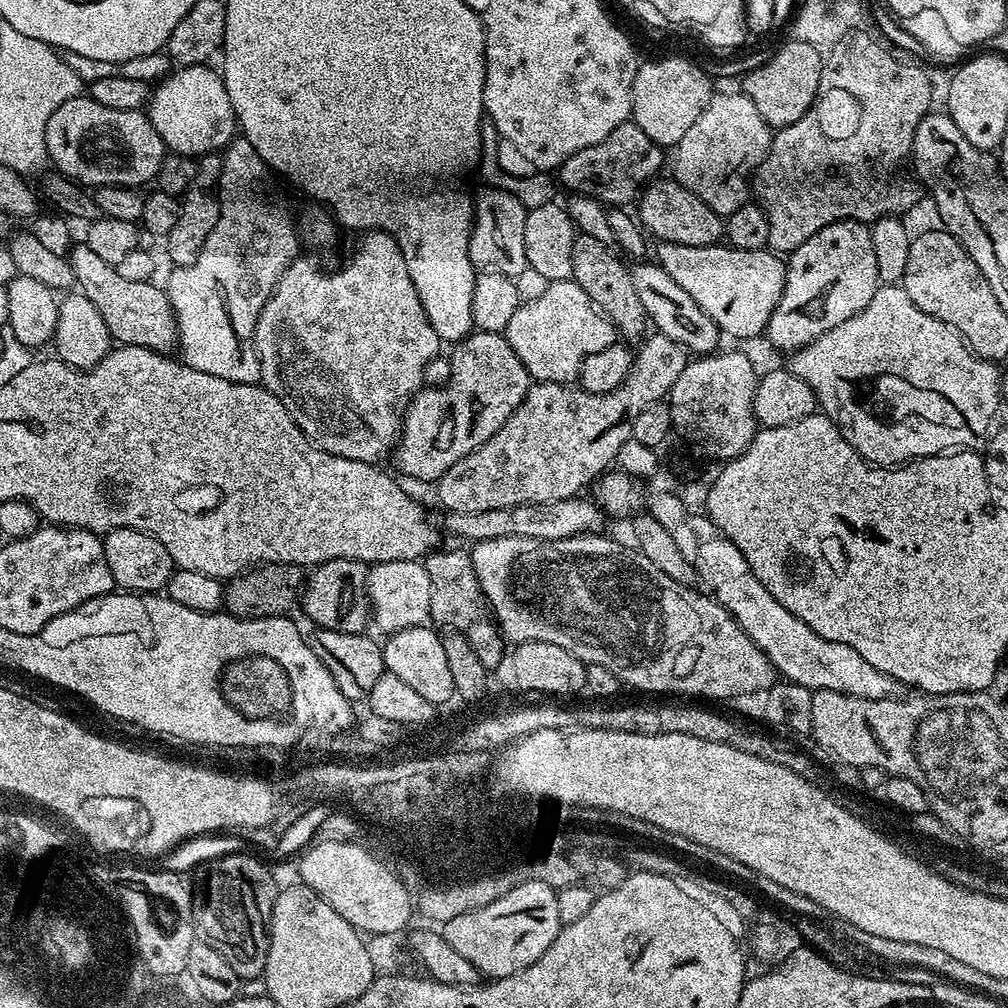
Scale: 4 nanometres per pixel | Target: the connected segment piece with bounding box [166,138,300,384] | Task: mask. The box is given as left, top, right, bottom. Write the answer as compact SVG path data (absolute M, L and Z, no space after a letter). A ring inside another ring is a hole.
M233 138L227 148L223 149L222 159L220 161L220 182L219 191L222 193L220 202L220 217L218 222L214 222L214 230L206 238L198 258L194 262L183 266L173 267L172 273L168 276L166 291L170 298L170 306L176 315L176 330L178 333L178 356L183 363L190 365L194 370L202 370L202 374L214 374L214 378L226 378L230 382L239 384L260 384L260 355L256 352L254 343L254 329L256 319L260 316L261 306L268 301L268 295L272 293L272 287L280 280L280 275L285 272L288 265L297 259L300 248L300 240L296 237L296 224L292 221L292 216L288 213L288 204L280 197L280 192L276 189L273 173L270 171L268 163L260 157L258 150L250 146L250 142L243 138ZM236 300L257 300L257 304L236 304Z

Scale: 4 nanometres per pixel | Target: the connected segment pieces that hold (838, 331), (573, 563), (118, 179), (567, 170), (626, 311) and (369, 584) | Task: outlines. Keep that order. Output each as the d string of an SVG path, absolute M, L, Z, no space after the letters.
M880 284L874 298L870 298L870 302L861 312L854 314L854 318L846 318L846 322L838 322L838 326L834 326L826 334L814 338L802 348L795 349L791 356L791 372L802 382L806 382L806 386L810 386L810 390L816 395L819 411L836 423L846 442L850 442L850 446L854 446L859 456L873 466L890 468L920 460L923 456L942 456L953 450L980 450L985 447L993 431L992 419L1000 408L1000 372L996 369L999 367L993 361L984 360L973 354L968 349L968 343L949 324L942 322L937 316L918 310L910 294L906 294L906 290L900 284Z
M589 534L586 536L571 536L557 540L539 540L538 538L522 538L521 536L507 536L493 540L481 540L471 549L472 565L484 597L488 600L488 607L494 617L501 636L513 645L526 642L550 642L550 646L562 646L562 650L570 650L585 665L603 668L609 676L615 676L621 685L629 684L640 692L681 692L684 696L709 696L712 700L728 700L731 696L744 696L747 692L763 694L770 685L777 683L776 668L766 658L766 654L752 641L738 626L738 622L721 604L712 599L711 595L703 591L695 592L695 587L674 582L650 558L638 554L633 548L622 546L608 534Z
M88 94L62 102L62 106L50 114L44 151L47 159L52 159L51 167L55 171L92 190L111 184L135 189L139 189L140 184L151 185L166 155L158 130L154 130L143 111L110 110L110 106L94 102Z
M625 122L619 124L602 142L586 146L586 150L578 150L566 157L560 163L558 175L572 194L595 197L604 206L628 206L659 173L656 171L663 160L665 163L666 156L660 145L646 138L637 124Z
M580 232L574 238L572 279L578 286L582 286L582 290L586 290L586 294L592 299L593 304L616 327L617 337L633 342L632 340L639 341L645 335L644 327L648 328L650 321L644 312L641 299L638 298L634 282L631 281L629 265L624 265L623 262L625 263L611 247L598 242L598 239L592 238L590 234Z
M399 560L398 562L382 562L381 564L373 564L366 572L366 600L370 605L370 612L372 608L372 620L376 623L376 628L383 634L391 634L393 632L400 632L404 628L423 628L432 619L430 614L430 594L432 593L432 583L430 582L430 574L426 574L423 563L420 560Z

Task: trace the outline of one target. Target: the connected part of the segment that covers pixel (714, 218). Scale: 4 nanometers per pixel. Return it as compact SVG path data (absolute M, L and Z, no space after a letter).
M656 178L651 181L639 193L638 205L640 204L640 216L638 212L638 224L649 237L665 244L681 244L682 246L706 246L717 243L724 235L724 221L716 212L711 212L707 206L695 196L686 186L679 184L675 178L660 180Z

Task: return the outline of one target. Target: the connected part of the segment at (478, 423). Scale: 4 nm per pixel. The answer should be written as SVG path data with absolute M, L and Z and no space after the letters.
M473 330L451 351L452 361L448 364L448 381L444 388L421 387L402 412L402 431L394 448L396 468L402 475L413 476L416 480L439 481L440 476L450 470L450 466L494 438L494 434L498 434L510 414L518 408L522 398L526 398L530 387L526 366L522 366L518 354L514 354L510 342L501 333Z

